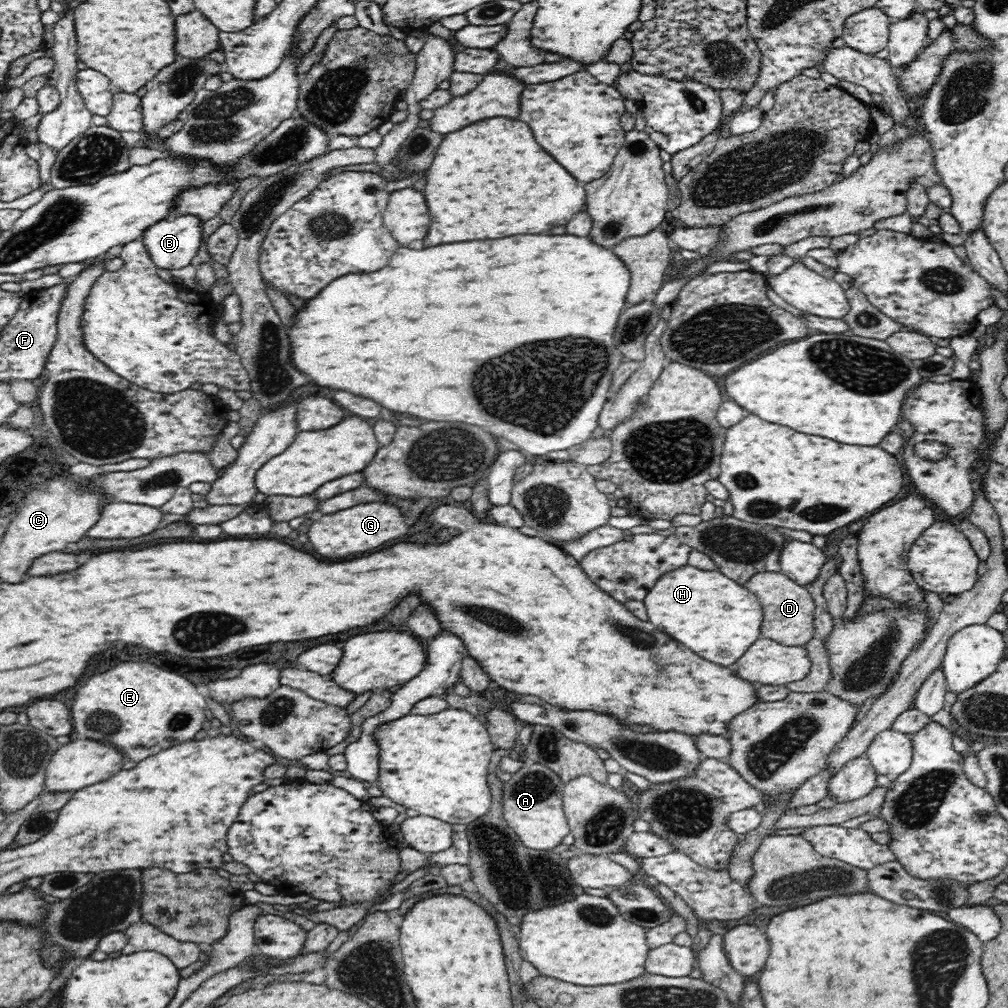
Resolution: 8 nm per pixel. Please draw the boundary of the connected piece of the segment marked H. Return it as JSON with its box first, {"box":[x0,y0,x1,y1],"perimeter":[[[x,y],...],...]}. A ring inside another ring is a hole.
{"box":[643,565,762,666],"perimeter":[[[686,565],[661,576],[643,603],[648,620],[658,630],[686,644],[698,656],[728,666],[761,636],[762,605],[756,595],[742,586],[717,569],[707,571]]]}

